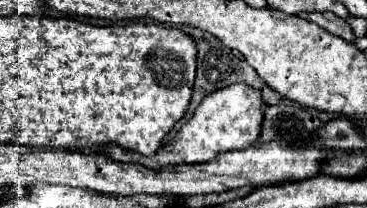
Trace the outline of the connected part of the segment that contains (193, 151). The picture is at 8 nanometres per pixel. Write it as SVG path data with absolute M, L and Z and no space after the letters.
M235 84L225 86L223 90L215 90L215 94L207 94L201 104L197 106L195 114L189 122L197 124L185 124L175 138L165 144L153 158L161 160L161 166L169 164L195 164L209 162L221 152L229 150L243 150L259 140L261 136L261 124L263 124L263 98L259 90L247 84Z

